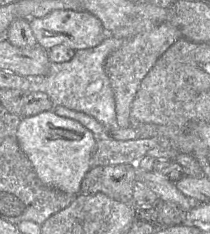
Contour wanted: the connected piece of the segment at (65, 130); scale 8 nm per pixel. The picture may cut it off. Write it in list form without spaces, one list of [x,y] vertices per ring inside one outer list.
[[[52,111],[22,117],[16,136],[20,149],[45,186],[72,195],[81,193],[81,182],[91,168],[91,158],[98,137],[79,122],[60,117]]]

